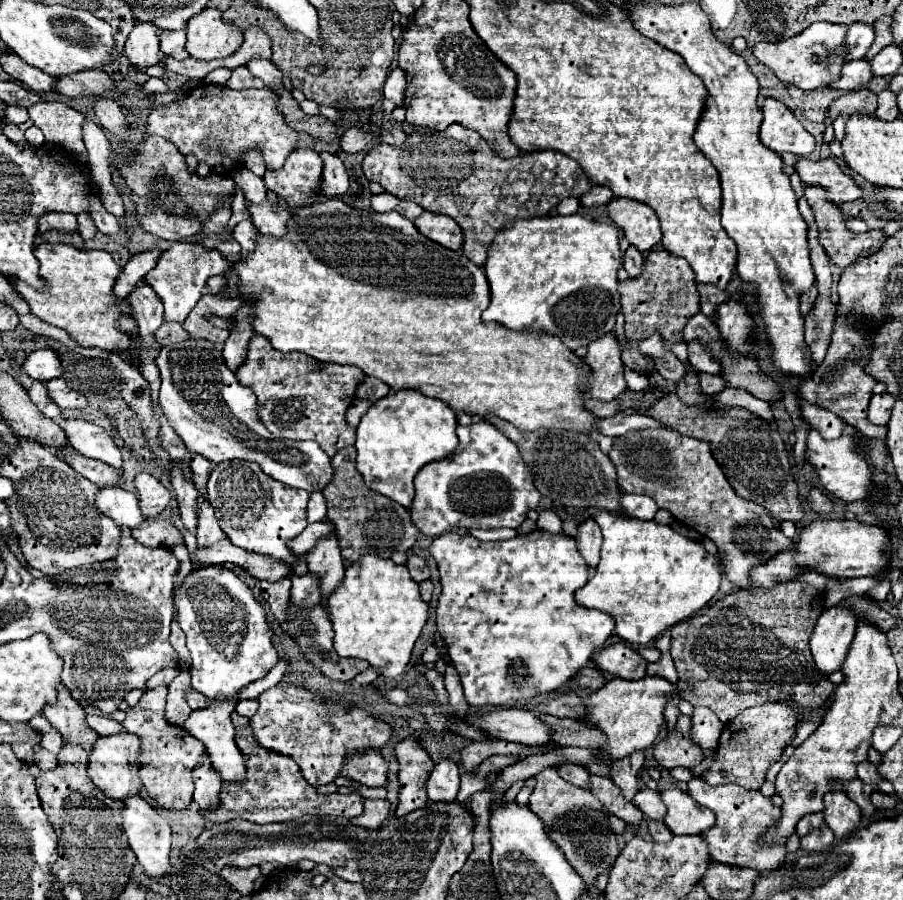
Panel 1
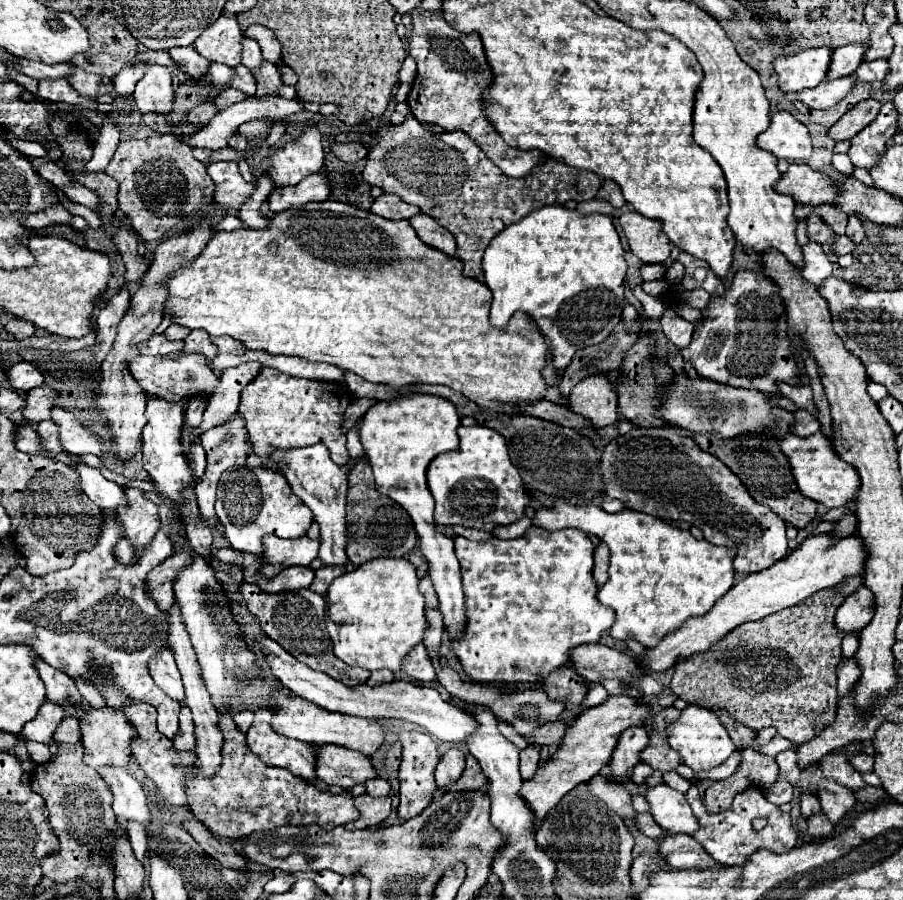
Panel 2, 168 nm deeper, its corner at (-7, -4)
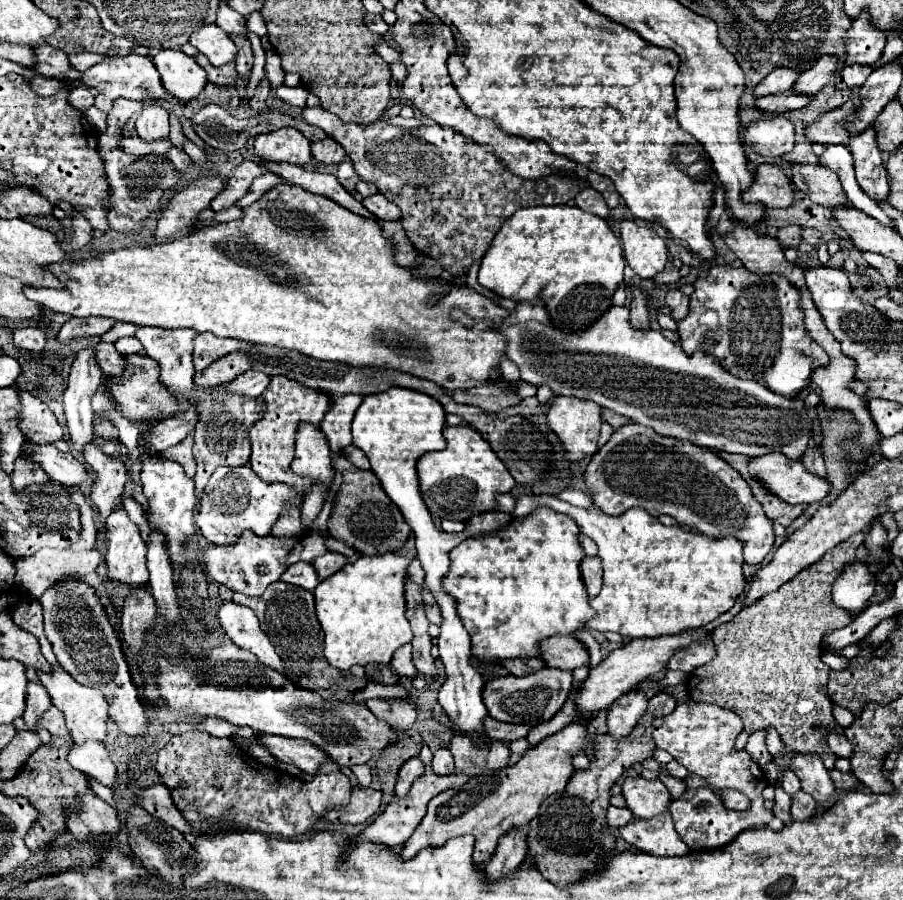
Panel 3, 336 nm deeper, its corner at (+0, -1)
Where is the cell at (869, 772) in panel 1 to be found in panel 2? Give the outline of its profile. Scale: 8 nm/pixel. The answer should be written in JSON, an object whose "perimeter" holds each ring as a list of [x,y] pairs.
{"perimeter":[[[861,753],[861,755],[851,757],[849,763],[851,763],[859,773],[871,773],[871,771],[873,771],[873,757],[867,755],[867,753]]]}

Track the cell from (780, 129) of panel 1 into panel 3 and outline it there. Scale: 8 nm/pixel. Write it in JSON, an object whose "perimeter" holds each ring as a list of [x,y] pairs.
{"perimeter":[[[782,114],[760,118],[746,128],[744,142],[760,156],[782,158],[794,148],[794,124]]]}

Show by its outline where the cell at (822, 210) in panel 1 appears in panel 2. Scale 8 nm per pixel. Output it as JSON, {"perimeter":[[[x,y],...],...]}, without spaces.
{"perimeter":[[[815,213],[807,217],[807,235],[809,235],[809,241],[815,241],[815,243],[831,243],[835,239],[833,231]]]}

